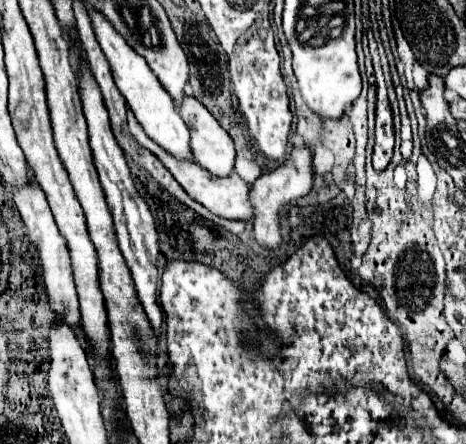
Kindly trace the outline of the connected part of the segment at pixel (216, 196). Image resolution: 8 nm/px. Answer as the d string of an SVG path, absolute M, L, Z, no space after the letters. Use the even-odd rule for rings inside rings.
M128 110L128 128L130 128L130 134L144 146L148 148L168 170L170 174L176 178L176 182L186 190L186 194L190 198L194 198L196 202L200 202L204 208L208 208L210 212L214 212L216 216L222 216L222 218L230 218L230 220L250 220L252 218L252 206L248 204L248 192L250 192L250 186L238 178L238 174L230 174L226 178L218 178L218 176L212 176L208 174L208 170L204 170L202 166L198 164L192 164L192 162L180 162L176 158L172 158L172 154L168 154L166 150L162 150L156 142L152 142L142 126L138 124L138 120L134 118L132 110Z

